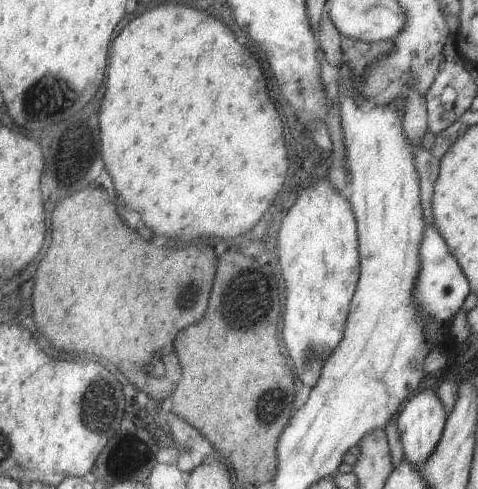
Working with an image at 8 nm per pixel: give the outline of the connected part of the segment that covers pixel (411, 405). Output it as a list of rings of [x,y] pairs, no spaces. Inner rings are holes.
[[[431,388],[419,390],[419,393],[411,396],[404,405],[396,419],[396,432],[402,447],[402,458],[405,458],[413,468],[420,470],[441,438],[447,414],[445,414],[445,408],[439,402],[435,390],[431,390]]]

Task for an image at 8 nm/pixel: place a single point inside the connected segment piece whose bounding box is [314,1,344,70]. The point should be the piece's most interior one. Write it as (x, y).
(328, 39)

